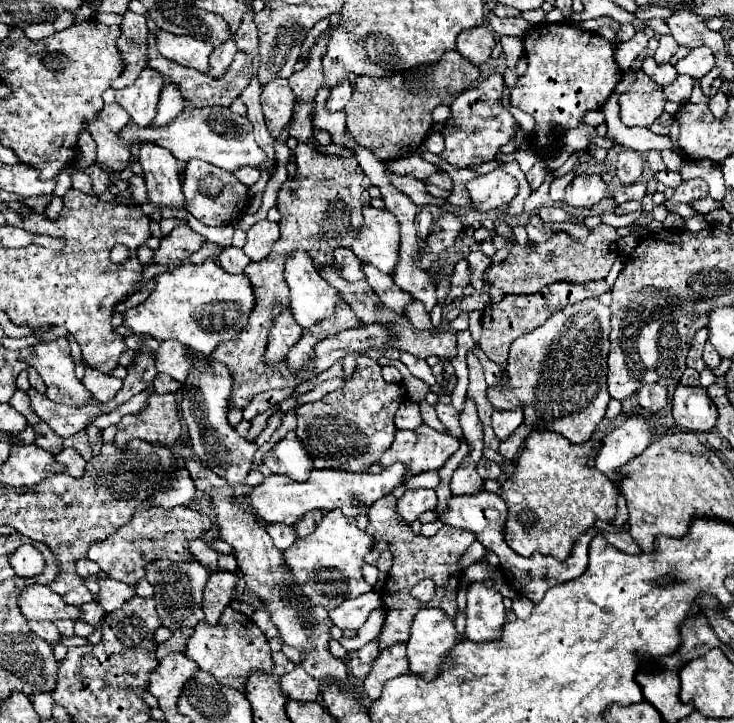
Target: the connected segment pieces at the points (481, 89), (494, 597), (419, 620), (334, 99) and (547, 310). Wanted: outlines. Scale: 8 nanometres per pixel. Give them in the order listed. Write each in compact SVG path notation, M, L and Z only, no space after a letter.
M491 74L471 90L457 96L457 100L451 104L451 118L447 120L447 130L443 132L445 138L445 152L441 154L443 160L467 168L491 162L499 152L499 146L509 144L509 140L517 130L517 120L503 108L501 92L503 92L503 76Z
M471 582L467 588L467 638L473 642L487 642L499 638L499 630L505 624L505 606L501 592L487 588L485 582Z
M429 608L429 610L421 610L411 626L411 638L407 642L407 660L409 660L409 672L415 676L421 676L425 680L431 680L439 674L439 662L441 658L447 654L447 650L451 650L457 642L457 630L453 626L453 622L449 618L445 618L445 614L441 614L441 610Z
M347 78L341 80L339 86L335 86L333 92L331 92L331 98L329 98L329 102L327 102L327 108L329 108L331 112L343 110L345 104L351 100L351 92L353 92L353 88L351 88L349 80Z
M597 280L597 282L589 282L589 284L581 284L581 286L569 286L565 282L555 282L553 286L547 286L539 294L505 296L501 302L489 304L485 308L485 312L483 312L483 332L481 332L479 348L505 371L509 348L511 348L515 338L519 338L521 334L527 334L529 330L535 330L537 326L541 326L541 322L545 322L545 318L549 318L553 312L557 312L557 310L561 310L561 308L565 308L569 304L587 300L587 298L599 298L603 292L609 292L609 290L611 288L605 284L605 280Z

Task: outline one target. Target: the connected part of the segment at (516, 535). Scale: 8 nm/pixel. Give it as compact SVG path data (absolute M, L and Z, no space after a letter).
M533 430L527 440L525 448L519 454L515 474L501 486L501 498L509 508L509 516L505 522L505 542L521 556L531 556L535 552L543 556L553 556L557 560L565 560L573 542L579 538L581 532L593 528L595 520L611 520L615 516L617 504L617 488L605 474L597 468L587 468L589 456L599 450L601 444L597 440L587 440L583 444L571 444L561 434L553 434L551 430Z

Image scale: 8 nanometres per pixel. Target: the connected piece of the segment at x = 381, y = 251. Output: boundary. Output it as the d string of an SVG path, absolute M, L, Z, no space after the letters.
M363 208L363 226L351 244L351 250L361 262L373 262L381 272L391 272L399 252L399 222L393 212Z

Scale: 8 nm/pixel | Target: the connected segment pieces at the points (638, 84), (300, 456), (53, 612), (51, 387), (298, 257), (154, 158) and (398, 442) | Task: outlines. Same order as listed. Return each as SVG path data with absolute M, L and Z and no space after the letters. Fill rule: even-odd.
M639 70L631 88L619 96L619 104L625 126L651 126L663 112L663 88Z
M293 430L287 432L287 436L285 436L281 442L277 442L277 444L265 454L265 464L267 464L267 468L269 468L273 474L283 474L283 476L289 476L291 480L297 480L297 482L309 480L309 472L313 470L313 460L311 460L311 456L307 454L307 450L303 448L301 440L297 438L297 434L295 434Z
M33 584L33 586L25 588L17 598L17 606L21 608L21 612L27 620L55 622L59 618L79 620L79 616L81 616L77 606L65 604L59 594L55 594L49 586L41 586L41 584Z
M67 338L39 342L25 362L39 372L47 386L47 396L53 402L79 406L91 398L81 380L75 378L75 364Z
M291 250L289 252L289 256L285 260L285 280L287 280L289 290L291 290L291 314L301 328L315 326L317 322L321 322L321 320L325 320L333 314L335 304L341 296L333 286L329 286L319 276L319 272L315 270L313 260L309 258L307 250Z
M141 146L139 162L147 184L147 200L141 206L145 214L153 214L157 208L167 206L185 210L185 196L181 192L181 166L161 146Z
M425 424L415 430L397 430L391 450L405 454L405 470L409 476L439 470L453 452L457 452L459 440L451 434L441 434Z

